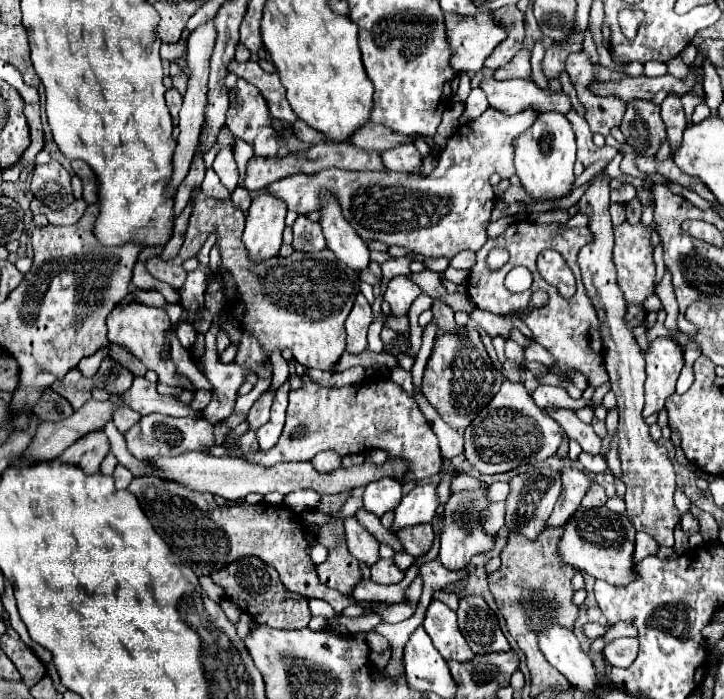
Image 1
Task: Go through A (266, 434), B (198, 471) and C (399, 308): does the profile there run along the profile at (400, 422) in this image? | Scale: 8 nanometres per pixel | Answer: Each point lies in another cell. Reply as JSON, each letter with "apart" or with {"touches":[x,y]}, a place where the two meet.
{"A":{"touches":[283,424]},"B":{"touches":[267,465]},"C":"apart"}

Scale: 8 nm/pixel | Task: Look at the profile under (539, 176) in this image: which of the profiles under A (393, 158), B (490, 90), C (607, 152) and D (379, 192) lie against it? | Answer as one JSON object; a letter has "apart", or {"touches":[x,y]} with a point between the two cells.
{"A":"apart","B":{"touches":[553,111]},"C":{"touches":[574,135]},"D":{"touches":[517,136]}}

